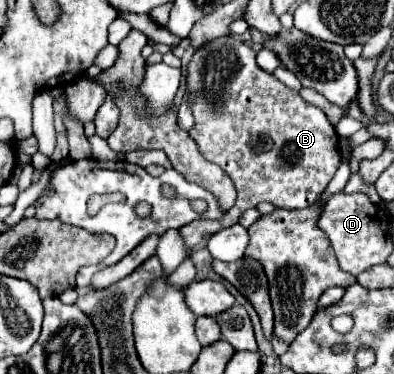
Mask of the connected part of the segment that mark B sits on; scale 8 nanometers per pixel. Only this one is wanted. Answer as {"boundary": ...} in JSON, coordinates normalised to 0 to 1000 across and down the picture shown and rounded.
{"boundary":[[[589,94],[553,99],[523,115],[523,126],[508,126],[492,142],[487,163],[477,168],[472,222],[482,238],[482,286],[497,318],[482,366],[503,382],[508,409],[528,430],[569,452],[569,463],[589,479],[604,516],[594,553],[569,575],[569,586],[558,591],[503,586],[457,612],[472,676],[482,676],[492,660],[523,644],[553,612],[599,602],[624,559],[650,553],[665,537],[685,537],[701,553],[721,559],[772,559],[817,521],[817,511],[827,505],[827,495],[838,489],[863,441],[863,393],[853,345],[843,340],[832,313],[807,286],[777,275],[756,243],[726,233],[695,201],[665,190],[650,174],[650,142],[624,115],[594,104]]]}

